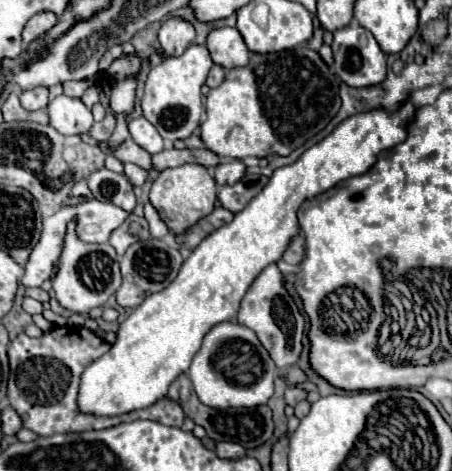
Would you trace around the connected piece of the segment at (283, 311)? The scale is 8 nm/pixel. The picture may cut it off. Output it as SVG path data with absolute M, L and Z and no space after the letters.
M277 264L267 266L255 278L255 282L251 284L249 292L245 294L245 298L241 302L237 322L241 326L251 328L257 334L263 348L271 354L271 358L273 358L273 362L279 370L285 370L285 368L297 364L297 360L301 356L301 350L303 350L303 340L305 340L305 334L307 334L309 318L305 316L305 310L301 308L299 296L287 292Z

